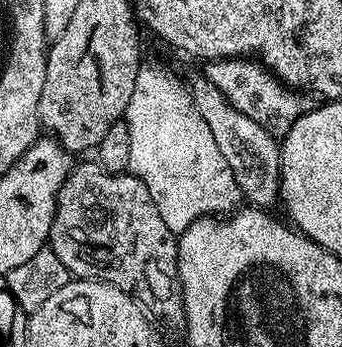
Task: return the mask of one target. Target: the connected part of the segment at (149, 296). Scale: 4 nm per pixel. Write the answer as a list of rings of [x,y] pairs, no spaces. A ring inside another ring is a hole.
[[[77,163],[66,182],[62,182],[48,244],[73,277],[112,284],[133,296],[153,317],[161,316],[168,324],[183,325],[184,291],[178,274],[177,233],[162,222],[162,214],[158,214],[158,206],[154,206],[150,190],[146,190],[137,176],[128,172],[108,172],[100,163],[91,163]]]

